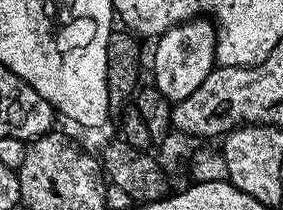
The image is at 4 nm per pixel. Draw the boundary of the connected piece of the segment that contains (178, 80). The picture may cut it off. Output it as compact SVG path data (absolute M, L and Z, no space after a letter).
M197 16L191 22L180 22L155 39L156 51L152 54L151 81L175 104L186 100L198 88L202 88L202 80L210 76L217 65L216 60L216 28L207 17Z

